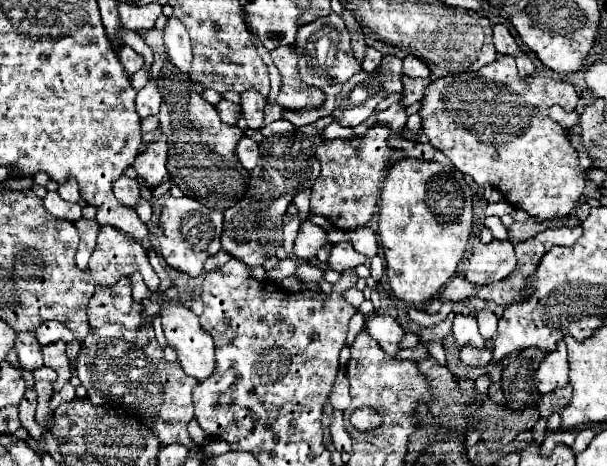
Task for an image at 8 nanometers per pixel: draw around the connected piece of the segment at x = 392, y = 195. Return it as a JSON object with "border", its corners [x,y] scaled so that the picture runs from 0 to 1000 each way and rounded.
{"border":[[[662,341],[639,363],[626,418],[626,466],[623,466],[623,509],[636,552],[636,590],[646,629],[672,650],[699,655],[705,650],[725,616],[748,594],[751,573],[764,547],[768,521],[778,500],[778,406],[768,384],[731,350]]]}

